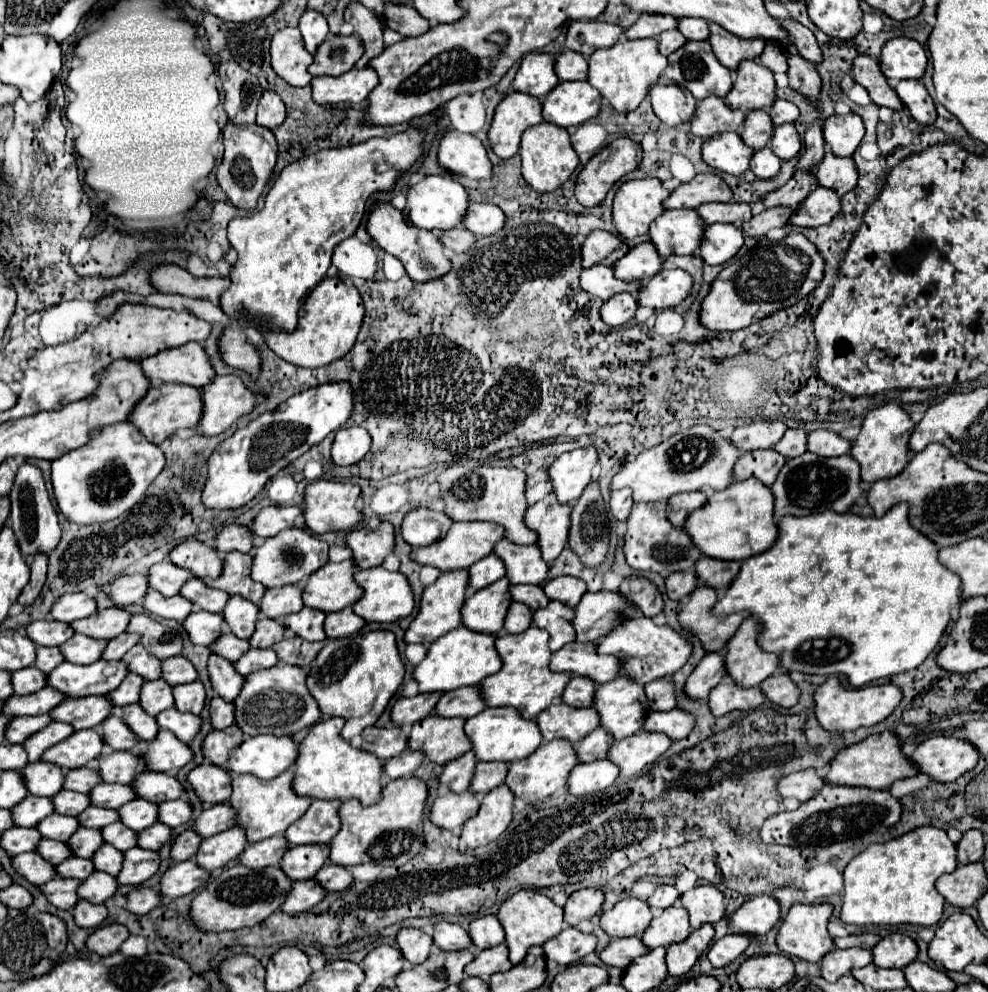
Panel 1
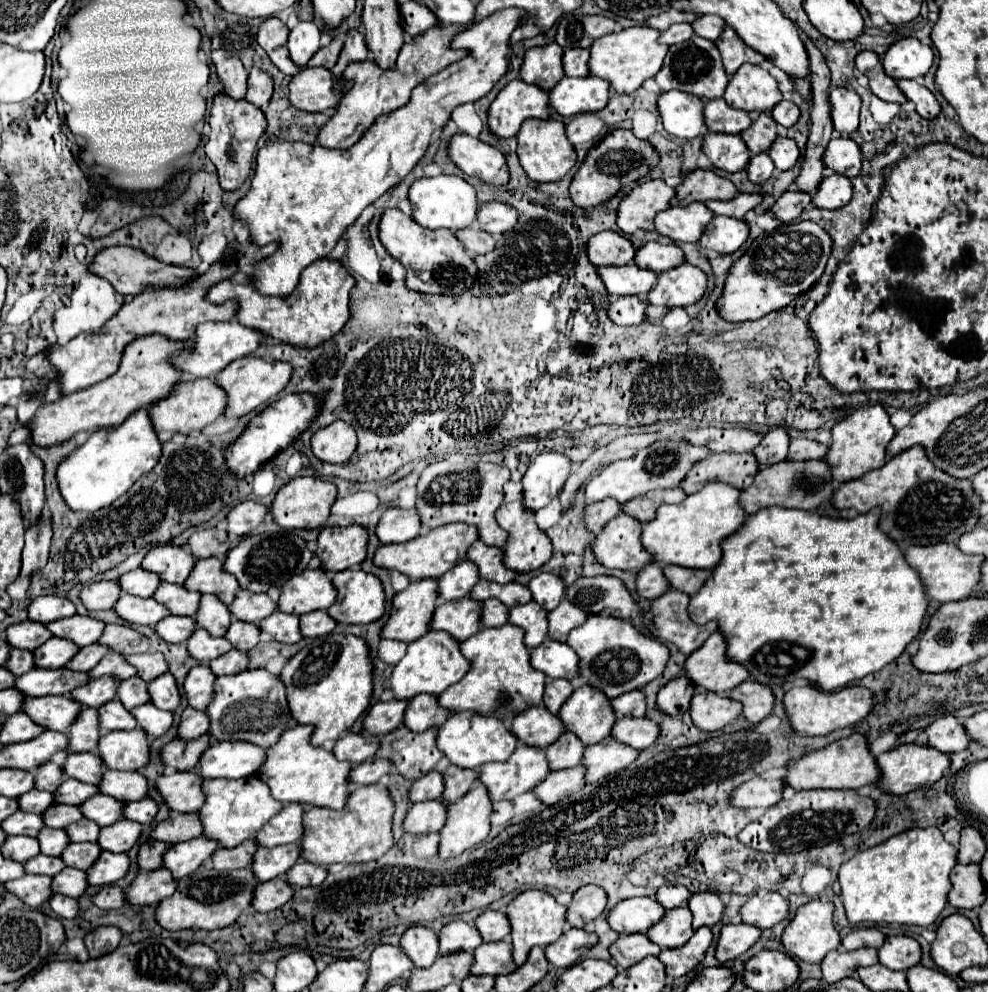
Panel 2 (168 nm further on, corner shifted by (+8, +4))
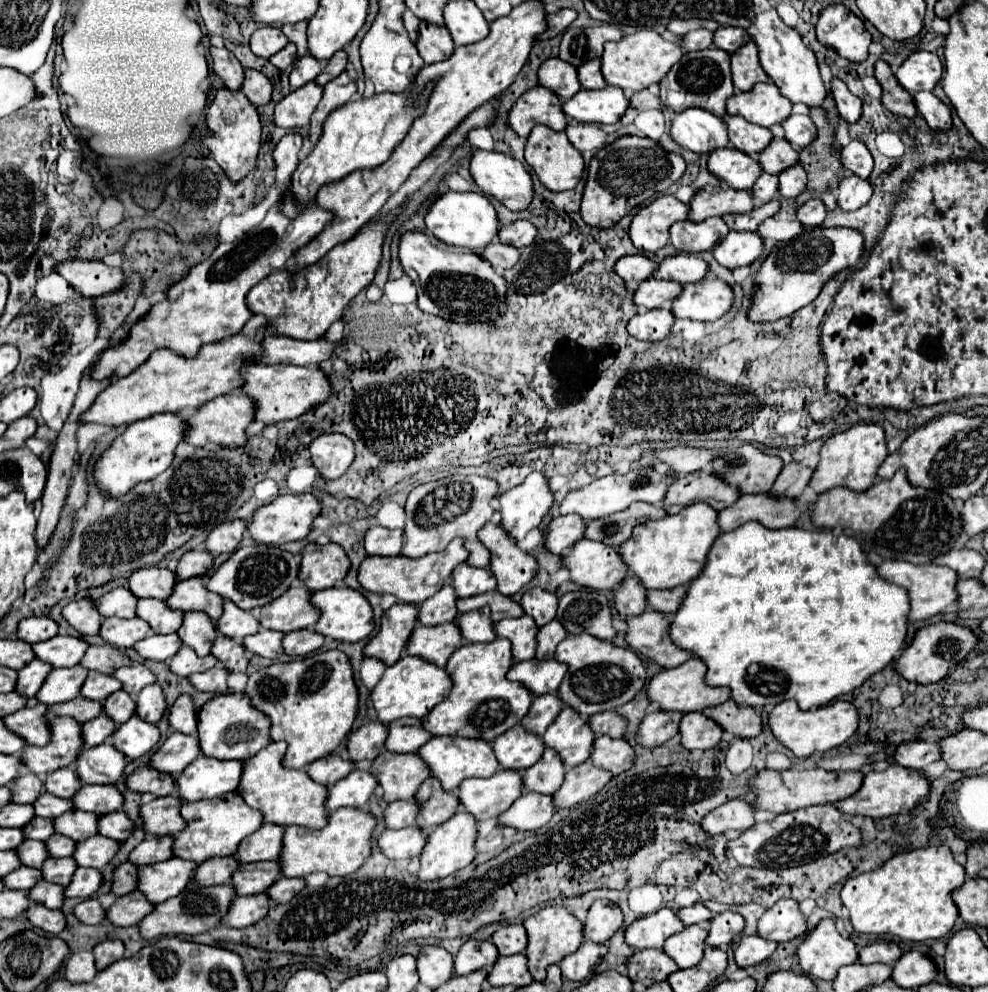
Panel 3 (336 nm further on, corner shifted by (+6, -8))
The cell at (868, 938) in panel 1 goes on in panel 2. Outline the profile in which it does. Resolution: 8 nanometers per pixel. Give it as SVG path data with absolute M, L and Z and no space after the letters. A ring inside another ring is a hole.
M857 929L851 931L847 937L843 937L843 947L847 951L855 951L861 947L875 947L879 949L885 943L885 935L879 929Z

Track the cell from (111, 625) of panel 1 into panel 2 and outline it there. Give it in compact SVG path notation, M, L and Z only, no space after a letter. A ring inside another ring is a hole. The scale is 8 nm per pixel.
M81 615L47 623L47 629L51 631L53 637L73 641L77 647L87 647L91 643L97 643L99 635L103 633L103 627L105 623L91 617L81 617Z

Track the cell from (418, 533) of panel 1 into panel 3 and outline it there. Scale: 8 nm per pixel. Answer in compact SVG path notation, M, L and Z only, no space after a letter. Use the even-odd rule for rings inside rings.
M373 527L365 533L367 555L399 555L403 547L403 529Z

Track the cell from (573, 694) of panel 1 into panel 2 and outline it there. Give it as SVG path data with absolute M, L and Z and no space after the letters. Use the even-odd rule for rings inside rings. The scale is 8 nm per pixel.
M551 679L545 685L545 693L543 693L543 705L549 713L557 713L563 699L567 699L567 695L571 695L573 685L567 679Z

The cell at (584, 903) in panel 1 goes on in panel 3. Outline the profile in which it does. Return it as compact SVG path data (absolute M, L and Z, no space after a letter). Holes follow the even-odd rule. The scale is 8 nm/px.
M607 899L595 901L583 925L583 937L593 943L605 943L623 923L623 913Z

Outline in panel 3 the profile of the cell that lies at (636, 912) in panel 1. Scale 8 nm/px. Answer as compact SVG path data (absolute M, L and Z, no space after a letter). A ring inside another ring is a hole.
M659 909L657 913L635 919L625 927L625 941L635 949L663 949L667 937L679 933L683 923L673 909Z

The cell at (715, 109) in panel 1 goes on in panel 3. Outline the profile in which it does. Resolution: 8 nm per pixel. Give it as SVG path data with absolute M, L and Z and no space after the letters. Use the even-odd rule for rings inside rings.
M725 115L723 117L725 125L727 125L727 133L729 133L729 145L743 151L743 153L757 153L761 149L765 149L769 145L769 141L773 139L771 131L765 127L757 127L753 123L747 123L745 119L741 119L739 115Z

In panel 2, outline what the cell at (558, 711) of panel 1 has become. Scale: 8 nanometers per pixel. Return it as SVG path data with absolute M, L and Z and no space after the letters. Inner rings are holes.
M543 705L531 707L517 715L509 727L509 731L525 745L529 747L541 747L545 749L551 745L557 735L563 733L563 727L559 727L559 721L555 715L547 713Z

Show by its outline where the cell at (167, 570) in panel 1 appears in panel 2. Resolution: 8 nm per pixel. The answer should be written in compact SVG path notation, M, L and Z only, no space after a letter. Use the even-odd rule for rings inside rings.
M135 569L119 577L121 591L131 593L135 597L151 597L157 585L159 585L159 579L155 579L155 575L149 575L143 569Z

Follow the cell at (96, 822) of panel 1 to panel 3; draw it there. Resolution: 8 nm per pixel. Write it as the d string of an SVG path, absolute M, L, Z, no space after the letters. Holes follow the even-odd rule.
M33 817L33 823L27 823L23 831L25 831L27 839L45 841L45 839L49 839L49 835L53 835L53 819Z

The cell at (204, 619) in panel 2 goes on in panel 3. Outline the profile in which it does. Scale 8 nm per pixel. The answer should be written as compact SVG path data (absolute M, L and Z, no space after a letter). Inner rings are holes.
M187 611L183 625L177 633L185 645L193 647L197 655L205 657L211 653L213 639L217 637L219 631L217 625L209 621L209 615L205 615L203 611Z

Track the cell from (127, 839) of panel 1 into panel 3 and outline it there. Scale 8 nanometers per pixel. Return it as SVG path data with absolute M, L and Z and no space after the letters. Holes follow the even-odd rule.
M51 835L47 841L47 851L51 853L51 857L71 857L73 855L73 847L77 847L77 841L73 839L65 839L65 835Z

